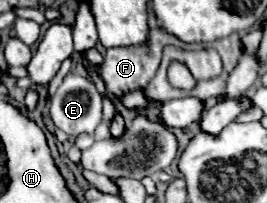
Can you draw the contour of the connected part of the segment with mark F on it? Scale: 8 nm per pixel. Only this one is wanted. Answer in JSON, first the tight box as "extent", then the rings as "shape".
{"extent":[98,29,202,97],"shape":[[[154,29],[150,31],[148,35],[148,41],[150,41],[150,47],[142,47],[142,45],[132,45],[132,47],[110,47],[104,55],[104,63],[98,67],[98,75],[102,77],[104,85],[106,85],[106,91],[108,95],[114,95],[114,97],[120,97],[124,95],[126,91],[132,91],[132,89],[144,89],[148,85],[148,81],[152,79],[152,75],[156,73],[158,65],[160,65],[160,59],[162,59],[162,49],[166,45],[176,45],[180,49],[200,49],[202,45],[186,45],[182,41],[178,41],[176,37],[164,33],[162,29]]]}

